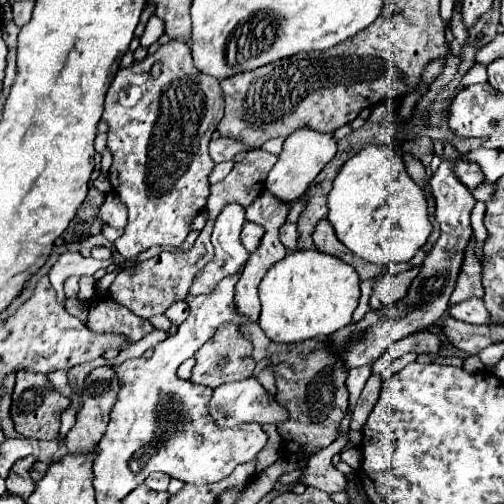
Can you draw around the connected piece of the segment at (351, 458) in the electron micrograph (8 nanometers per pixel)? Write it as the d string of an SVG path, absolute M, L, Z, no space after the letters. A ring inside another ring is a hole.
M352 448L341 453L341 460L346 462L354 470L358 470L362 462L362 453L357 448Z

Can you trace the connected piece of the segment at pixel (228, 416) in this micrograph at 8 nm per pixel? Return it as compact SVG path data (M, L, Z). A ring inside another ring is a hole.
M249 377L245 381L237 381L237 383L225 383L217 389L213 389L213 395L209 401L209 415L213 417L213 421L219 427L237 427L241 423L279 425L287 419L287 411L275 399L271 399L271 395L259 385L259 381L255 377Z

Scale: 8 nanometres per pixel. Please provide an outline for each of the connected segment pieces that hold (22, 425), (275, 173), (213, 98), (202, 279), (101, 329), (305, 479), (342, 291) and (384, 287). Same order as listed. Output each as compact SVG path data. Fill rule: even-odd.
M17 371L17 383L15 383L11 399L13 399L11 419L15 423L17 433L21 433L27 439L57 439L59 437L61 413L67 409L69 401L53 389L45 373Z
M299 129L291 133L283 145L283 151L265 179L265 191L269 191L281 203L297 201L309 187L309 183L319 175L319 171L335 157L337 139L333 135L317 133L311 129Z
M179 41L159 47L157 53L115 75L105 97L103 121L109 123L107 147L113 153L109 181L129 209L125 235L115 241L115 249L125 261L151 245L181 247L185 241L195 215L207 205L207 175L215 165L207 147L223 109L219 81L197 71L189 47ZM155 63L161 65L159 77L151 77Z
M231 203L221 211L221 215L217 217L217 223L215 223L213 235L211 235L211 243L215 247L215 257L203 267L203 271L199 271L195 275L195 279L191 283L191 289L189 289L191 295L209 295L209 293L215 291L215 287L221 279L225 279L229 275L237 275L243 269L243 265L249 259L249 253L245 251L245 247L241 245L241 239L239 239L243 223L245 223L245 211L237 203Z
M103 297L95 299L89 305L89 327L97 333L119 333L127 339L127 345L121 349L127 349L135 341L143 339L149 331L153 331L153 325L137 315L133 315L127 307L117 305L115 301Z
M339 437L327 449L319 451L317 455L313 455L307 461L305 469L303 469L303 475L299 477L299 483L307 485L307 487L321 489L325 493L343 491L345 489L345 475L333 467L331 457L335 453L339 453L345 443L347 443L347 437Z
M317 249L293 251L275 263L259 285L263 333L275 343L301 343L313 337L329 337L351 323L359 301L359 275L351 265Z
M413 267L411 271L399 273L399 275L385 275L373 285L371 293L371 309L381 309L381 307L391 307L393 303L401 301L407 291L411 281L417 277L421 267Z

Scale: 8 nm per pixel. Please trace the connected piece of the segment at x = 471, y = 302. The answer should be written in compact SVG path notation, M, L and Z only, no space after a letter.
M467 299L461 301L457 305L453 305L449 309L449 315L465 321L465 323L473 323L473 325L489 325L489 311L485 309L481 299Z

